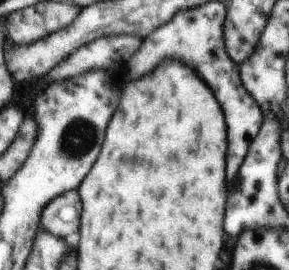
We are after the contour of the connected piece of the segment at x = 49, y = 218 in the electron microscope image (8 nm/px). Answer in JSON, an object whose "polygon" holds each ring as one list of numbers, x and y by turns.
{"polygon":[[77,190,63,193,51,201,41,218,41,229,66,239,79,231,81,199]]}

